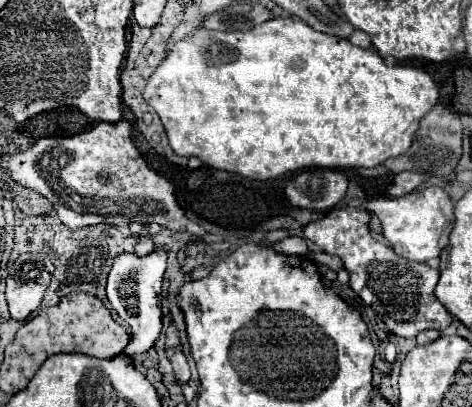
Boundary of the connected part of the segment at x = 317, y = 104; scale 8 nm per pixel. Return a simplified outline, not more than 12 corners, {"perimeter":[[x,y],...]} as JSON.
{"perimeter":[[274,18],[148,78],[172,150],[252,180],[404,154],[432,76]]}

